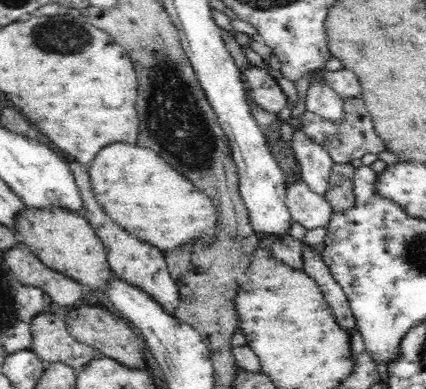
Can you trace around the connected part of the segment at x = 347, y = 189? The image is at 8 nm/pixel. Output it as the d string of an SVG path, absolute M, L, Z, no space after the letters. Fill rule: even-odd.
M335 163L329 177L324 198L333 210L346 210L354 205L354 174L356 167L349 163Z

